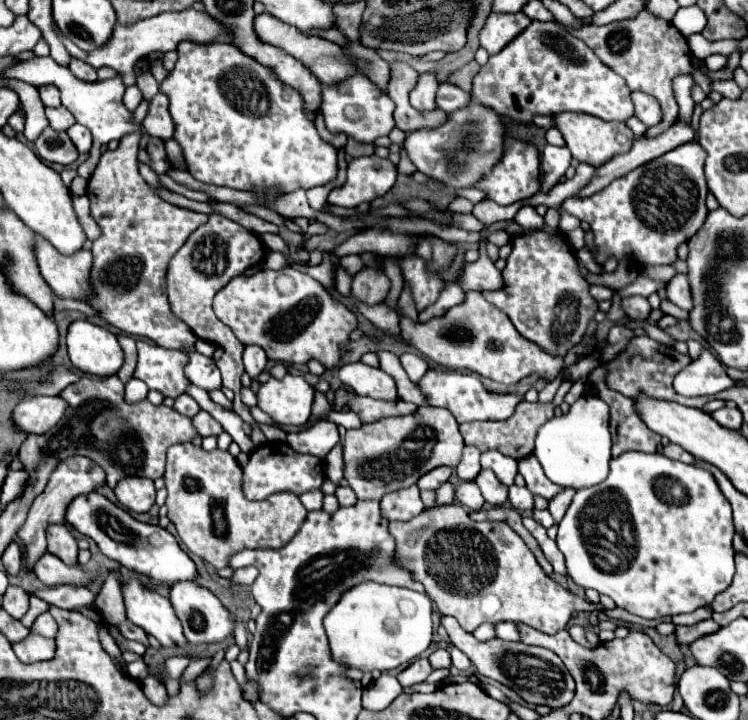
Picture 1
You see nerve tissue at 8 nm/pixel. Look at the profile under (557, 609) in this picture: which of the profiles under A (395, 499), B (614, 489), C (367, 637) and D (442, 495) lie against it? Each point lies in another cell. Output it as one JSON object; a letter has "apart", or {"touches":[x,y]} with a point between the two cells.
{"A":{"touches":[408,519]},"B":{"touches":[624,608]},"C":{"touches":[432,601]},"D":{"touches":[442,505]}}

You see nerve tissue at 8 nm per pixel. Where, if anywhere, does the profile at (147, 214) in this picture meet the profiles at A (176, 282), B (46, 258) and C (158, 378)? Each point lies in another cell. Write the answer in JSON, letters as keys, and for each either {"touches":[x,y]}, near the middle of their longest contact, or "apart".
{"A":{"touches":[166,282]},"B":{"touches":[88,274]},"C":{"touches":[168,348]}}

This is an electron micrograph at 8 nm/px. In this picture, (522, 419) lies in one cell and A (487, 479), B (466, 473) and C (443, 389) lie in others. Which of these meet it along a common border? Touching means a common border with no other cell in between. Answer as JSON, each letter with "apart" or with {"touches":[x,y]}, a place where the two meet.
{"A":"apart","B":{"touches":[474,446]},"C":{"touches":[495,420]}}

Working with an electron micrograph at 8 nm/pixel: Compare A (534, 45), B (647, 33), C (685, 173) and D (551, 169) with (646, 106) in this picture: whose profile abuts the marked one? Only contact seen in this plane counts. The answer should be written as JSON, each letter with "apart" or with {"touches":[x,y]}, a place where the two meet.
{"A":{"touches":[633,103]},"B":{"touches":[657,101]},"C":"apart","D":"apart"}

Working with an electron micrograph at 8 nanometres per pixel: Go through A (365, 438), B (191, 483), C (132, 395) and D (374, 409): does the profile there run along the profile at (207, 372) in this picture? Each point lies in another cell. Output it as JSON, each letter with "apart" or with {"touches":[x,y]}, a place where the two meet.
{"A":"apart","B":"apart","C":"apart","D":"apart"}

